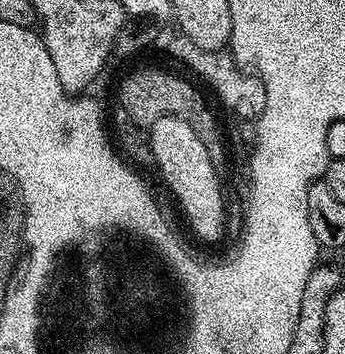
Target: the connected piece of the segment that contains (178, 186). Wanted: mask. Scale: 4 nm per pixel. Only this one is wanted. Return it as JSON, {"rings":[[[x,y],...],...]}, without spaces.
{"rings":[[[173,118],[155,120],[155,124],[148,127],[147,133],[151,152],[155,155],[155,167],[165,177],[170,192],[177,197],[177,202],[193,229],[192,233],[204,238],[217,238],[218,229],[227,230],[221,219],[223,207],[217,203],[217,197],[222,191],[217,180],[218,167],[211,164],[211,156],[207,156],[203,140],[199,140],[185,121]]]}

